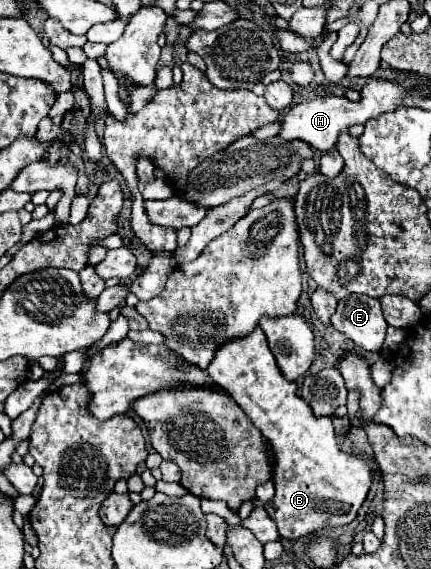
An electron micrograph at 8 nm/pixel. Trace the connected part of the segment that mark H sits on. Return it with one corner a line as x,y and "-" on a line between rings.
371,79
363,87
361,101
357,101
357,103
349,101
347,97
337,97
337,95
323,95
323,97
317,97
317,99
311,99
311,101
297,103
289,109
289,113
285,113
281,117
281,129
279,129
277,137
281,137
283,141
299,139
299,141
305,141
311,149
325,153
329,149
335,149
341,129
365,123
365,121
369,121
369,119
373,119
373,117
377,117
385,111
395,111
401,103
403,93
405,93
405,89
401,89
395,83

